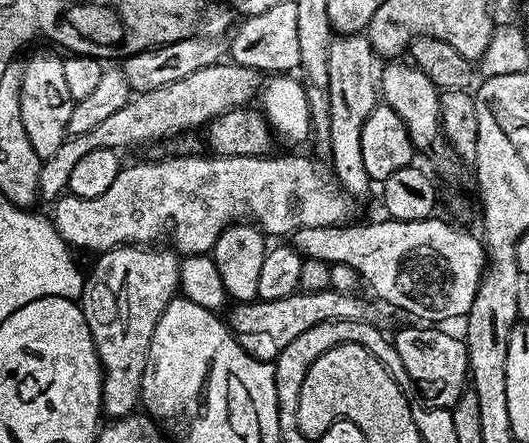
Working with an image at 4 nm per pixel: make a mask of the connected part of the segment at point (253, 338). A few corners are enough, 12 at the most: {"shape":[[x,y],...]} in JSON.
{"shape":[[297,290],[240,302],[230,327],[256,359],[275,361],[327,320],[375,321],[351,292]]}

